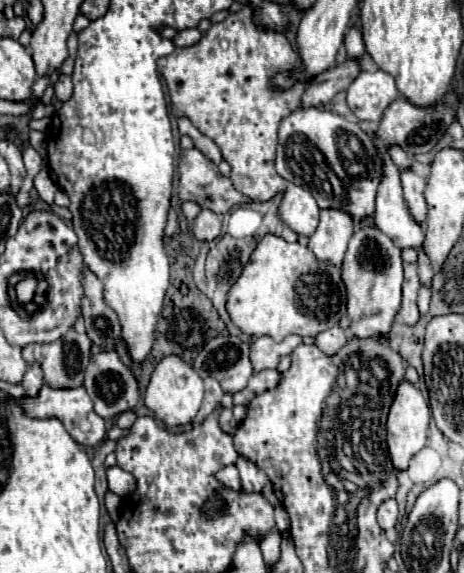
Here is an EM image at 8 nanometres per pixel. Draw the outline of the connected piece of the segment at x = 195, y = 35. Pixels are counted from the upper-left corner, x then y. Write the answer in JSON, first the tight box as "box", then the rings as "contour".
{"box":[173,29,203,47],"contour":[[[185,29],[185,31],[181,31],[181,33],[173,39],[173,43],[175,43],[177,47],[189,47],[189,45],[197,43],[201,37],[203,37],[203,35],[201,35],[199,29]]]}

